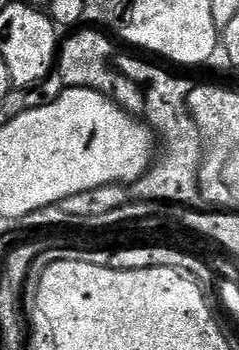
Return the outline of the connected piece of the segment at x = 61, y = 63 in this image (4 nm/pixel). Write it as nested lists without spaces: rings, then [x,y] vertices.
[[[85,27],[67,34],[70,36],[67,39],[65,36],[61,40],[56,60],[56,72],[63,77],[64,87],[92,89],[102,95],[107,95],[120,107],[127,109],[141,108],[144,104],[142,87],[136,85],[136,81],[132,81],[118,68],[116,50],[114,51],[115,40],[105,30],[103,30],[104,32],[93,31],[92,28]]]

